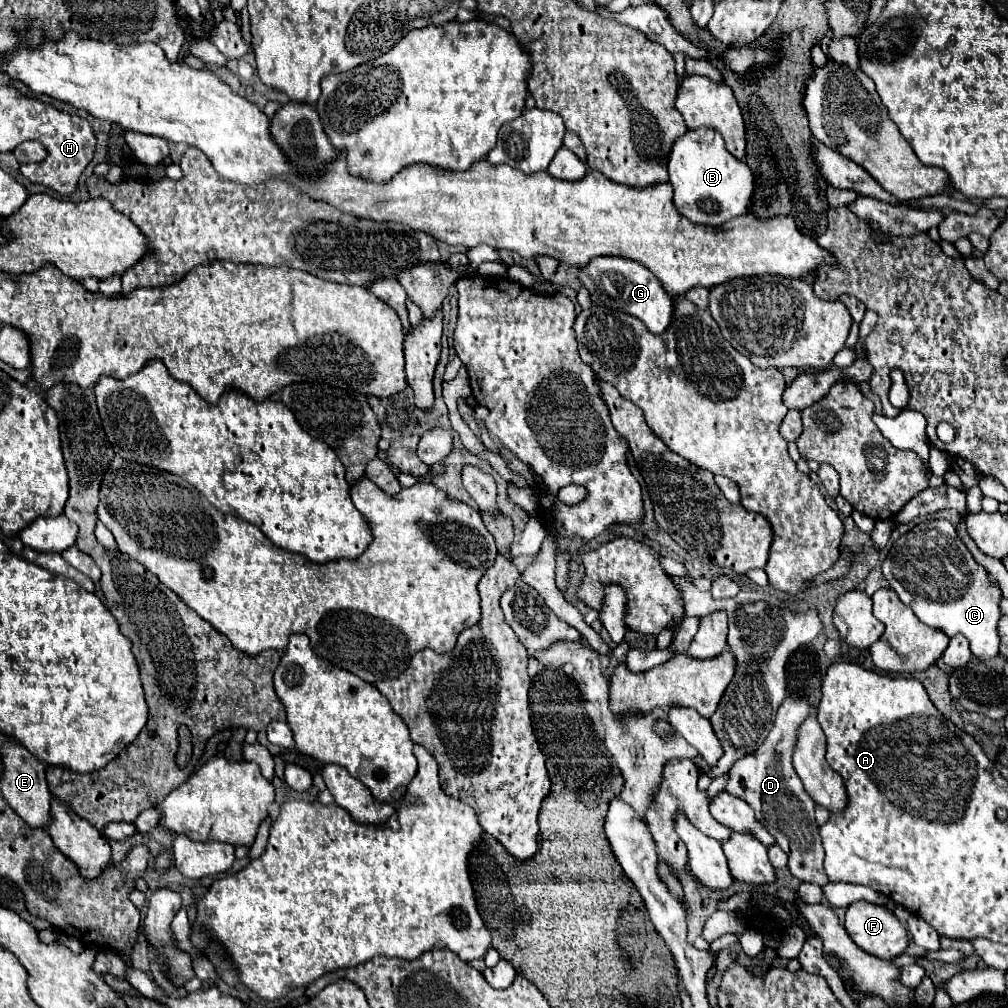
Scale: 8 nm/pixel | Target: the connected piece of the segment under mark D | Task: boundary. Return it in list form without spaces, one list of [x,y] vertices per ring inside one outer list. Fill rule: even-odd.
[[[785,698],[781,704],[773,728],[767,740],[757,748],[755,754],[743,756],[727,772],[725,792],[745,800],[753,810],[757,820],[775,836],[777,846],[789,856],[789,870],[801,882],[813,882],[819,886],[827,884],[827,874],[823,870],[823,846],[819,836],[819,824],[815,822],[815,802],[809,798],[801,780],[791,764],[791,756],[797,744],[797,726],[809,716],[811,706],[803,698]],[[809,822],[809,834],[807,834]]]

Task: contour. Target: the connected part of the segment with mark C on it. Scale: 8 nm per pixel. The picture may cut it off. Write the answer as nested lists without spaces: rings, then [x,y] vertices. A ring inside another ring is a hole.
[[[935,520],[935,524],[911,528],[891,546],[883,562],[883,576],[889,588],[897,592],[901,602],[907,604],[923,624],[943,630],[949,638],[957,634],[965,636],[971,654],[979,660],[991,660],[999,654],[997,622],[1001,618],[1001,590],[989,582],[985,568],[973,560],[951,522]],[[933,576],[939,580],[937,584],[943,582],[943,586],[917,586],[917,582],[931,582]]]

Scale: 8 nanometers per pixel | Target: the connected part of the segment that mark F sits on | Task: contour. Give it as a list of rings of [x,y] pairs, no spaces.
[[[853,902],[847,908],[843,926],[845,926],[847,934],[851,936],[851,940],[861,950],[865,950],[877,958],[891,960],[895,956],[901,956],[909,946],[909,932],[905,928],[905,924],[899,922],[897,916],[893,912],[889,912],[885,906],[877,906],[877,904],[869,904],[869,902]]]

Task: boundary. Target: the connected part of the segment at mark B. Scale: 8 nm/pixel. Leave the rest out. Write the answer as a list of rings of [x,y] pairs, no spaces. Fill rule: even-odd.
[[[713,128],[687,130],[685,136],[677,138],[669,154],[667,172],[673,186],[675,208],[695,224],[721,226],[723,222],[749,212],[755,190],[753,172],[743,160],[737,160],[725,150],[721,134]]]

